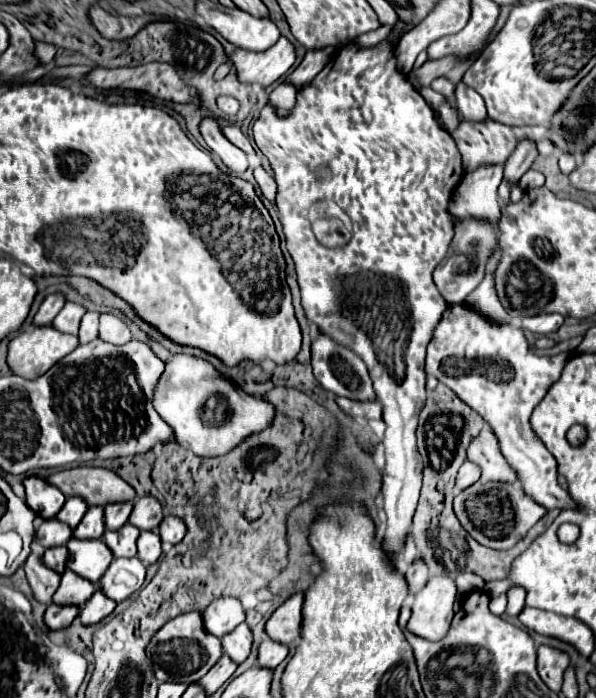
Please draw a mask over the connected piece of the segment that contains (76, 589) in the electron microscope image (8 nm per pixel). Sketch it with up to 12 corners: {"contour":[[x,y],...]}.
{"contour":[[72,570],[62,574],[54,602],[82,608],[96,586]]}

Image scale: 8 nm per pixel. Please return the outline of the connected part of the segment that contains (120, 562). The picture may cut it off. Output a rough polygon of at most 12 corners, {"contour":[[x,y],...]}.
{"contour":[[116,558],[100,590],[122,602],[140,590],[146,570],[138,558]]}

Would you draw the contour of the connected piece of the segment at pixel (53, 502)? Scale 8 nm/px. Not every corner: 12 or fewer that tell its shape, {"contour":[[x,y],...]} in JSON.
{"contour":[[38,476],[24,478],[26,504],[54,518],[66,502],[56,486]]}

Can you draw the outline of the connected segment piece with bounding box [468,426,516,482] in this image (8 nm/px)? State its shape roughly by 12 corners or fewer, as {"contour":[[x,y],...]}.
{"contour":[[488,426],[472,440],[468,460],[480,482],[516,482]]}

